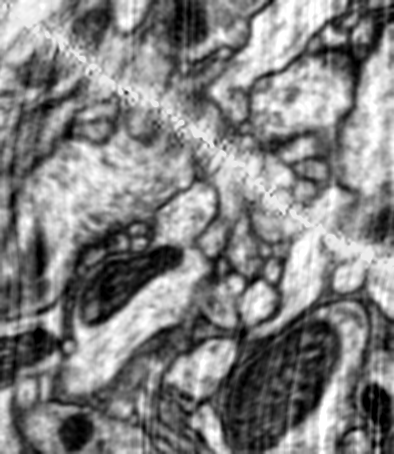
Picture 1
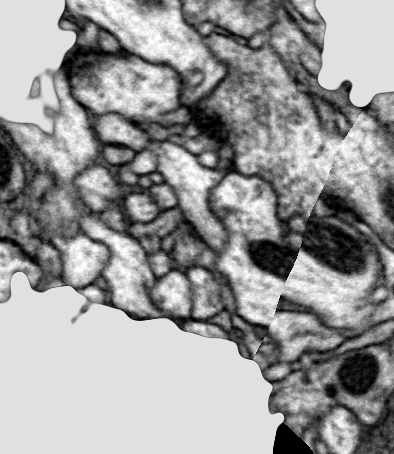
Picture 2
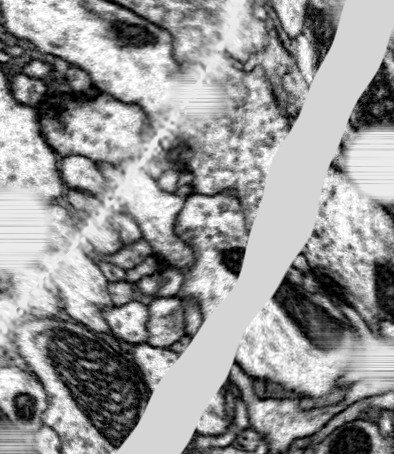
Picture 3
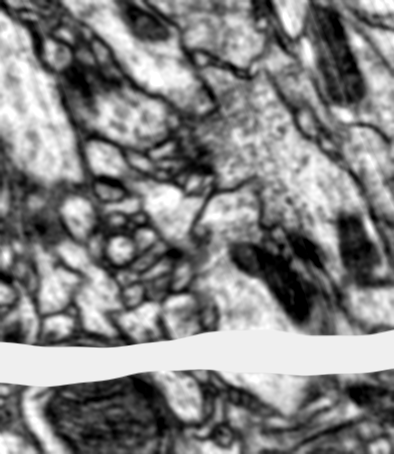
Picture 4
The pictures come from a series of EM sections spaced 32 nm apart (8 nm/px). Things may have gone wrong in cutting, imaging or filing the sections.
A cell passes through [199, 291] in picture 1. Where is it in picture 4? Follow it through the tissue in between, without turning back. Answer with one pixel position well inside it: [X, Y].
[182, 322]

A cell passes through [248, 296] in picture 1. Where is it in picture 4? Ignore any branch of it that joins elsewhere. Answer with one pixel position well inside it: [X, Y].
[139, 323]

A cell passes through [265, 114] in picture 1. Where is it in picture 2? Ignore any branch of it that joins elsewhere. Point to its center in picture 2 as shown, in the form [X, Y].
[108, 84]

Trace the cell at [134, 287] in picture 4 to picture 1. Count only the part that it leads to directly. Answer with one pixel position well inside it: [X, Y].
[272, 270]

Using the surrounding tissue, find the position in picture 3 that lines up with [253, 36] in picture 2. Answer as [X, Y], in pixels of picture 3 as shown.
[248, 60]

